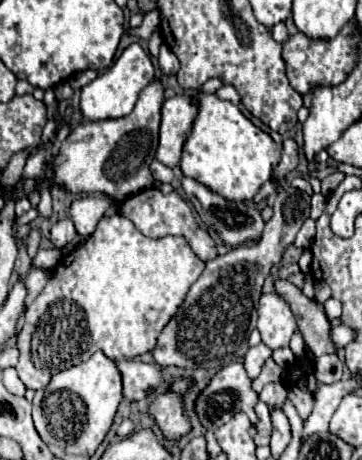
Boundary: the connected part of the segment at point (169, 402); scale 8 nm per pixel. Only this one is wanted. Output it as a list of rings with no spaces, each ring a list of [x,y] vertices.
[[[179,380],[171,386],[171,390],[163,396],[157,396],[153,406],[151,406],[151,416],[163,430],[163,434],[169,440],[179,440],[189,432],[189,424],[183,416],[183,402],[179,392],[183,392],[191,382],[189,380]]]

